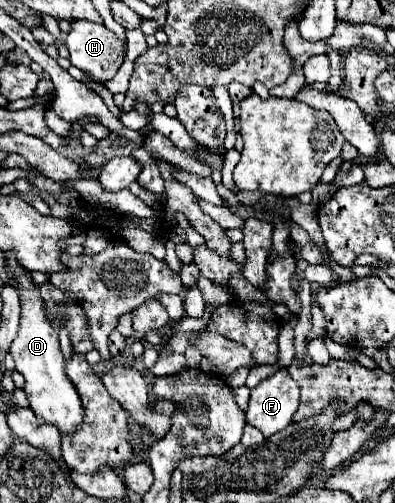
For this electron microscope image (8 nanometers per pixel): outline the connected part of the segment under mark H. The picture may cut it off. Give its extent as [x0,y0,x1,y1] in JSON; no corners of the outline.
[66,21,126,83]

